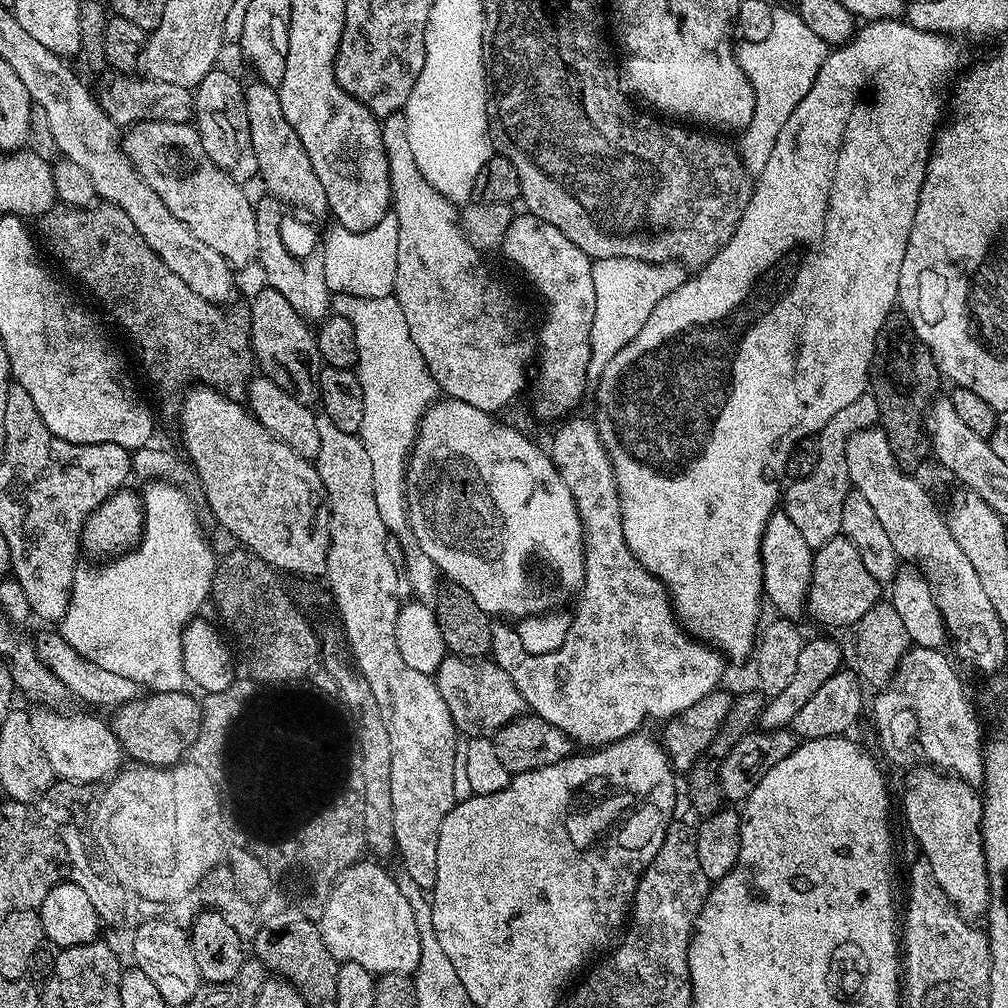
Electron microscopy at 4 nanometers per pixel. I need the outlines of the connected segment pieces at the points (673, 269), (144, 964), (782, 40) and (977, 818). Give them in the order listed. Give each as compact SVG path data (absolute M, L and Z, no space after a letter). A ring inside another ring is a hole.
M606 258L597 260L592 266L594 278L594 298L598 306L598 318L594 318L592 332L593 344L604 344L604 336L612 336L612 344L604 344L604 361L610 362L618 350L630 343L638 330L642 330L642 322L650 318L650 310L662 302L679 284L686 279L685 271L676 262L654 264L646 260L630 258ZM620 312L628 312L628 320L620 320Z
M159 918L148 920L145 924L131 933L132 960L131 963L148 975L158 989L158 994L168 1005L187 1006L194 998L194 994L202 986L198 965L194 963L194 950L189 933L184 932L176 924L171 924L171 919Z
M779 6L773 7L774 23L767 38L762 42L740 40L735 45L736 61L746 74L756 92L754 98L754 118L750 118L747 128L739 137L738 151L744 162L744 169L750 174L759 174L762 166L769 160L774 151L774 142L778 139L778 130L786 126L794 106L814 86L814 78L828 56L830 46L800 20L799 12L783 12Z
M913 767L909 771L913 772L909 774L908 781L904 784L904 820L908 823L908 832L916 839L916 844L920 847L919 855L928 861L938 886L942 886L950 902L960 911L960 915L969 922L979 921L979 916L981 919L987 913L990 894L984 857L984 839L980 829L984 813L981 793L973 785L967 784L965 780L949 778L937 771L935 767L920 767Z

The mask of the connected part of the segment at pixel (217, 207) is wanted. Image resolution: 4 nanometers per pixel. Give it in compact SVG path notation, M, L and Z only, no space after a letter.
M144 118L122 136L124 152L144 184L166 202L166 210L178 218L210 250L218 250L229 265L253 263L258 246L258 226L253 201L202 150L202 138L188 122L167 118Z

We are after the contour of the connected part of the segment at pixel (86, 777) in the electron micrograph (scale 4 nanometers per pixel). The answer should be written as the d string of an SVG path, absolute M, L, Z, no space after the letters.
M36 710L40 712L33 711L31 713L32 717L32 736L36 739L36 744L42 750L42 754L46 754L46 762L50 762L50 766L52 767L52 775L53 777L59 778L61 780L68 780L74 783L82 783L82 784L98 784L104 781L107 781L109 778L117 775L121 771L122 763L120 764L120 760L123 761L125 759L125 754L123 748L120 747L120 743L118 742L118 738L114 733L112 733L111 727L107 723L104 724L100 720L71 720L68 716L59 716L59 711L56 710Z

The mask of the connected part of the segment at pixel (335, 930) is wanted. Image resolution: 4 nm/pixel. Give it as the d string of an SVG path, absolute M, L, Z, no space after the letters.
M367 859L350 865L333 883L332 893L318 912L322 942L338 962L358 962L373 974L415 973L420 939L413 911L395 879L380 865L383 863Z

